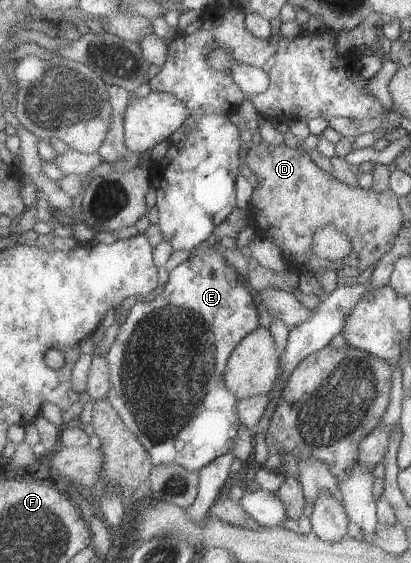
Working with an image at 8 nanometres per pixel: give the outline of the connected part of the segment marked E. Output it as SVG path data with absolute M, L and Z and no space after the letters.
M215 246L197 247L186 261L176 266L169 275L165 276L166 286L162 293L156 299L139 299L129 310L127 319L120 324L120 333L111 346L107 357L110 366L109 402L120 413L121 418L128 425L129 430L137 435L137 438L145 445L147 452L153 457L154 466L161 464L179 464L191 472L199 472L201 468L212 463L219 456L231 452L236 447L239 431L242 427L241 417L237 414L237 404L240 401L231 390L228 384L225 384L225 370L233 351L237 346L251 334L255 332L262 324L266 322L263 317L262 309L259 308L258 294L248 285L244 286L243 279L235 268L228 264L223 257L220 248Z

